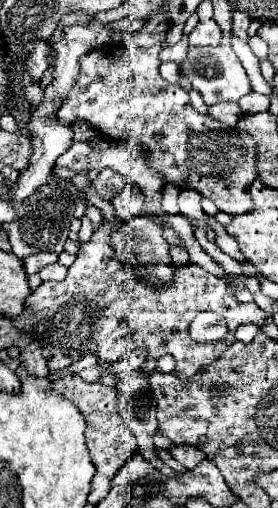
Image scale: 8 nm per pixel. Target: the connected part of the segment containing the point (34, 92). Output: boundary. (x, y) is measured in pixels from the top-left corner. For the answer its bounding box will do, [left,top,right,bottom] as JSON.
[22,84,43,110]

